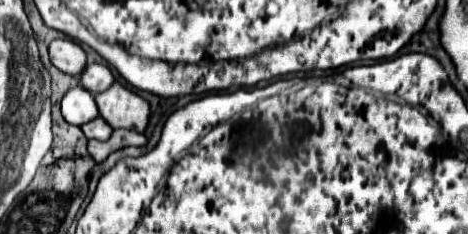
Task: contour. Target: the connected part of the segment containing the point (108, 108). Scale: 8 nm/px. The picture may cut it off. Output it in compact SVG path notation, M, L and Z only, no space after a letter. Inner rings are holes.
M114 82L106 92L96 94L96 104L100 116L112 128L144 132L150 118L150 104L138 94L124 88L120 82Z

